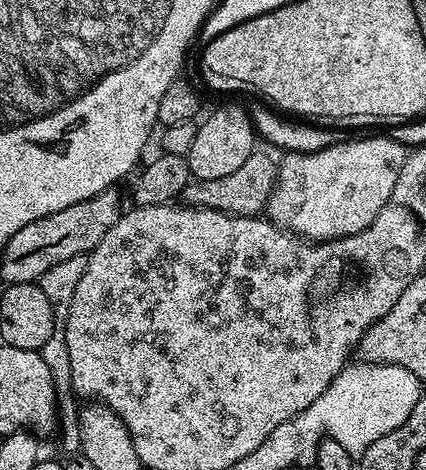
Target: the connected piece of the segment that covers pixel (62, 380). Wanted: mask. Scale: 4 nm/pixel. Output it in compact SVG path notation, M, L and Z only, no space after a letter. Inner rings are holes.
M75 255L74 258L68 258L65 262L52 266L46 270L45 274L40 276L38 281L40 289L46 298L50 301L50 306L54 310L54 332L49 341L40 349L40 357L50 369L51 377L54 378L57 417L58 417L58 437L64 451L77 453L80 449L80 419L79 405L75 392L72 391L72 379L70 378L70 354L67 353L65 320L69 317L70 301L74 298L75 287L82 278L86 270L87 256Z

